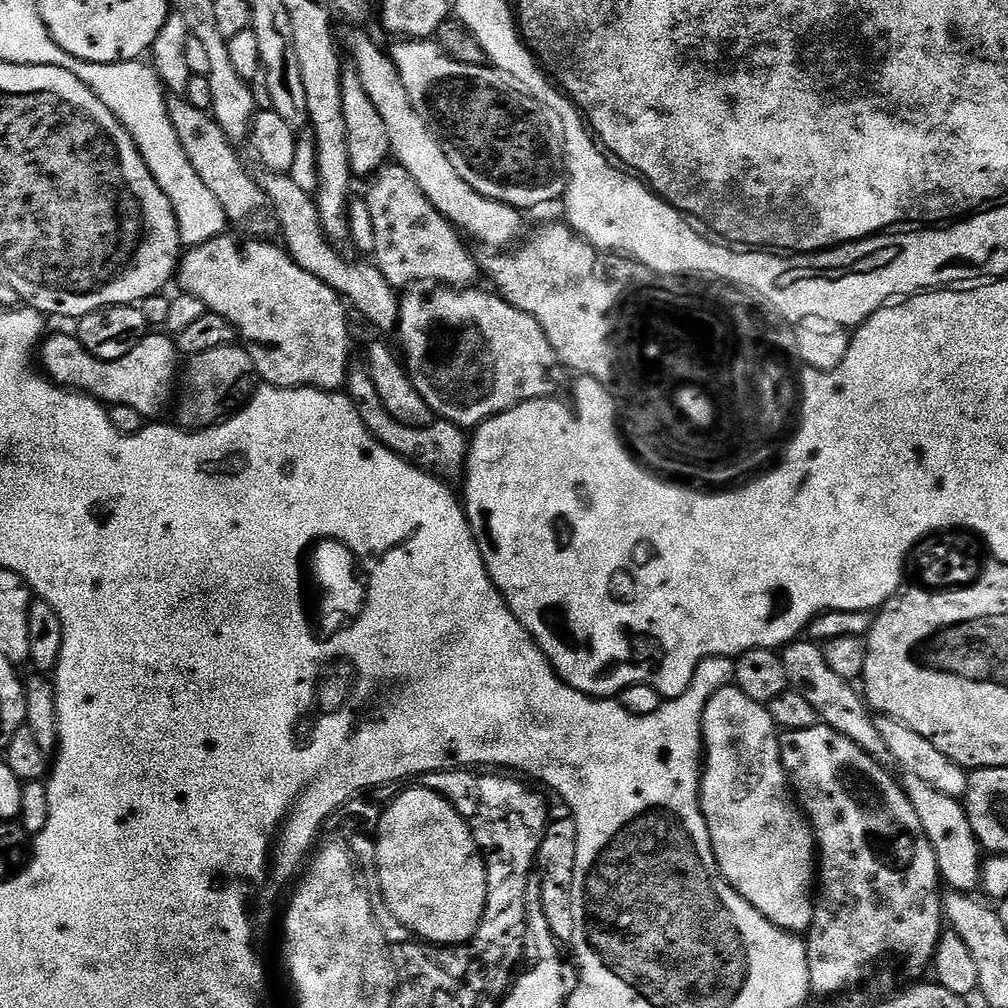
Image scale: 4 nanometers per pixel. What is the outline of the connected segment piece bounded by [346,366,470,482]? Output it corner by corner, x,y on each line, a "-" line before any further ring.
364,366
353,367
349,371
346,394
354,402
366,430
370,430
370,434
382,446
386,446
404,460
409,460
414,467
422,469
423,472
431,472
433,476
441,477
445,481
459,481
463,477
470,443
465,429
439,418
433,419
432,424
425,428
415,428
398,422
398,418
394,418
390,410
382,406
382,398
378,398
378,390
374,387
374,378
370,378
367,367

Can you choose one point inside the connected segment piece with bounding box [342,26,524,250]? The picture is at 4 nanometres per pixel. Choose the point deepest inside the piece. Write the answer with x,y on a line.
414,147

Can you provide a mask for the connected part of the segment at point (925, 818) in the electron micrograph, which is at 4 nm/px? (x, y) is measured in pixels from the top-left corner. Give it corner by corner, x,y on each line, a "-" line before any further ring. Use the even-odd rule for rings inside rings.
908,776
903,781
902,787
904,793
910,798
914,810
918,810
918,822
922,822
922,830
926,838
930,838
930,846
934,846
941,881
951,891
975,893
980,888
982,849
980,840
970,826
970,818
963,803
946,794
938,794
934,786
926,786
926,782
913,776

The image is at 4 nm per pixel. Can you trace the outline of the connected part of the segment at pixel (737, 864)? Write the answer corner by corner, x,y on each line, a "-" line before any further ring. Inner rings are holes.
729,686
718,690
702,718
704,758
700,777
700,809
710,830
714,858
730,886
761,912
774,926
788,932
807,933
812,924
814,881
818,876
816,833
808,823
780,761
780,736
767,707
754,698
746,698
742,690

